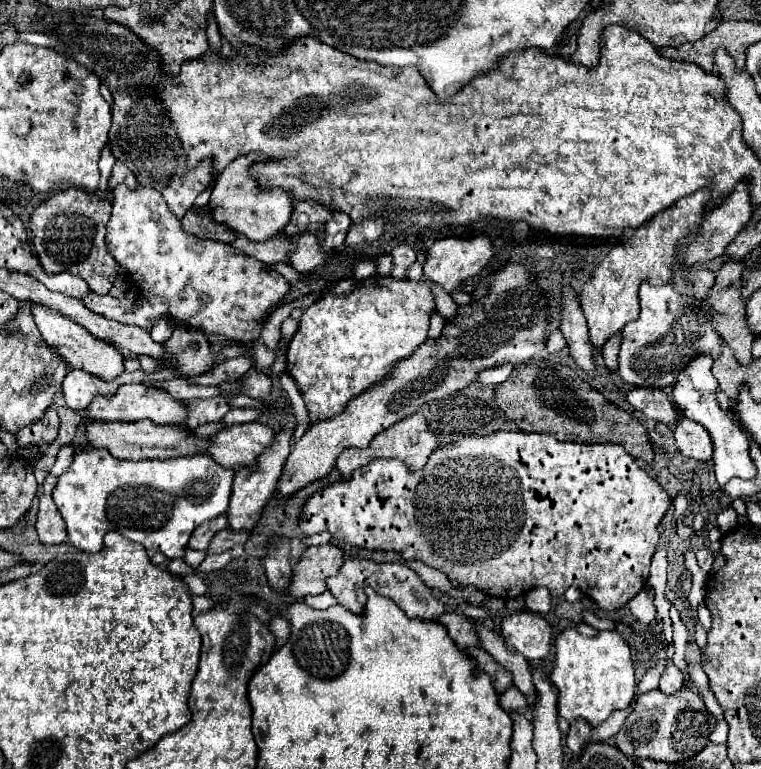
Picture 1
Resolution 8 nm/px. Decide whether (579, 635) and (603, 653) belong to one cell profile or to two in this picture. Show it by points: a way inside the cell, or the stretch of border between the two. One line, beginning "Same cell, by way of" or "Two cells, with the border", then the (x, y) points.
Same cell, by way of (589, 653)

